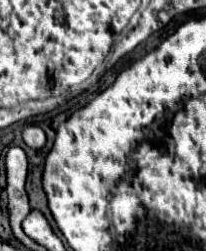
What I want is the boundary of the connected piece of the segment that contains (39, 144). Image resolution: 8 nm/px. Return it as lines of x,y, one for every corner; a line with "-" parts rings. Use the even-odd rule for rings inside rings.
28,124
24,127
24,133
22,133
22,139
28,147
32,149
42,149
44,143
46,143
46,135
44,135
43,129
36,124

